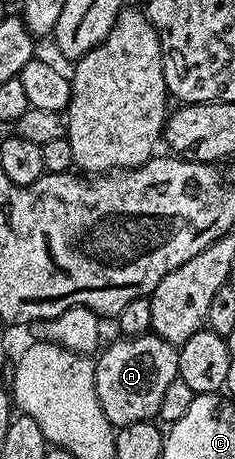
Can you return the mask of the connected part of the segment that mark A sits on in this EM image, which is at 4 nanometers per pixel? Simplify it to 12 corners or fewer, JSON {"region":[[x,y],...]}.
{"region":[[119,336],[94,361],[115,427],[154,421],[179,346]]}

